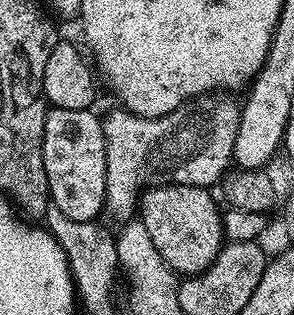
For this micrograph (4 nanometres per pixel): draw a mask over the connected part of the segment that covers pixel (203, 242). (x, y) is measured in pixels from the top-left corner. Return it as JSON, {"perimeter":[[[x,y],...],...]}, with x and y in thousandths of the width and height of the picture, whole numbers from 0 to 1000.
{"perimeter":[[[531,587],[486,600],[466,676],[520,756],[548,822],[609,873],[690,867],[765,775],[752,663],[718,629],[721,603],[673,587]]]}

